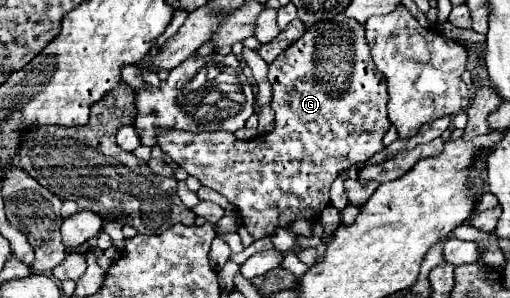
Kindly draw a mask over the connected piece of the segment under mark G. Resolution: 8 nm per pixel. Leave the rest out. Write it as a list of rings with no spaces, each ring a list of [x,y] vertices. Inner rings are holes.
[[[335,18],[307,28],[307,32],[283,50],[269,64],[269,82],[273,86],[271,108],[275,112],[275,128],[269,134],[257,136],[251,142],[231,140],[227,132],[183,132],[175,128],[161,130],[157,144],[169,158],[187,174],[195,176],[203,186],[223,194],[243,218],[243,226],[251,238],[271,236],[275,228],[289,226],[299,218],[319,218],[319,212],[329,206],[329,188],[333,180],[349,166],[369,160],[385,148],[383,136],[391,128],[387,120],[387,82],[379,76],[369,58],[365,28],[351,18]]]

